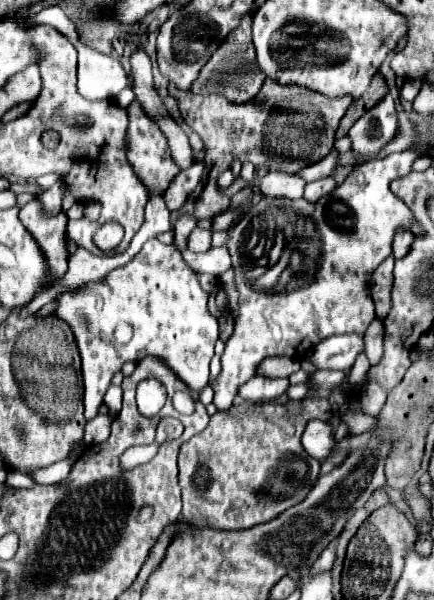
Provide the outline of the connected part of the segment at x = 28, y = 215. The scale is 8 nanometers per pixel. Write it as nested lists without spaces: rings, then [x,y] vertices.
[[[34,199],[20,209],[18,217],[44,253],[48,273],[52,273],[52,277],[62,277],[68,269],[66,215],[60,213],[58,217],[50,217],[50,221],[42,221],[42,217],[38,217],[38,201]]]

